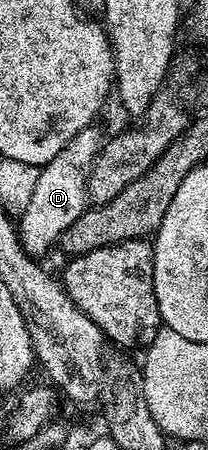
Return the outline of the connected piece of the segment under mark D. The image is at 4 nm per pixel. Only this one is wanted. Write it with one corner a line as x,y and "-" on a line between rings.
90,125
83,128
50,163
40,168
31,199
22,213
18,214
19,242
23,244
23,250
36,259
42,258
42,253
49,252
54,245
56,248
63,232
88,208
87,173
102,150
105,139
96,127

